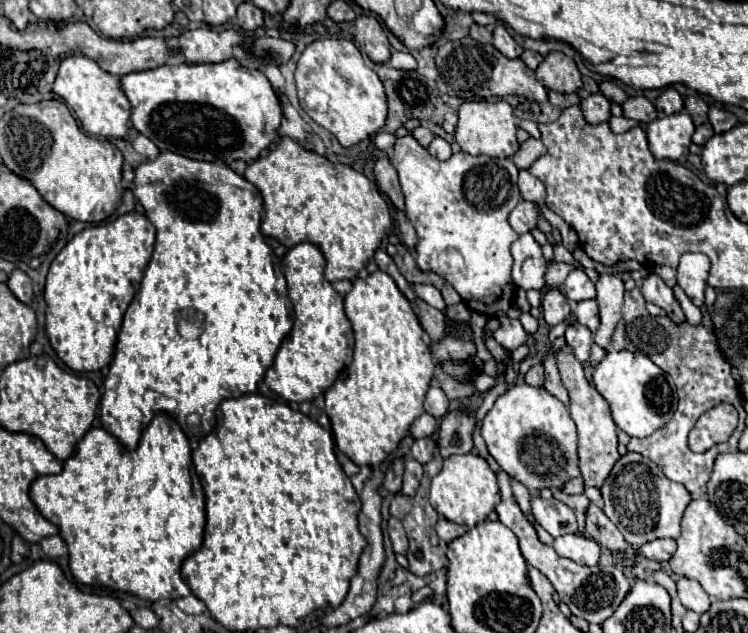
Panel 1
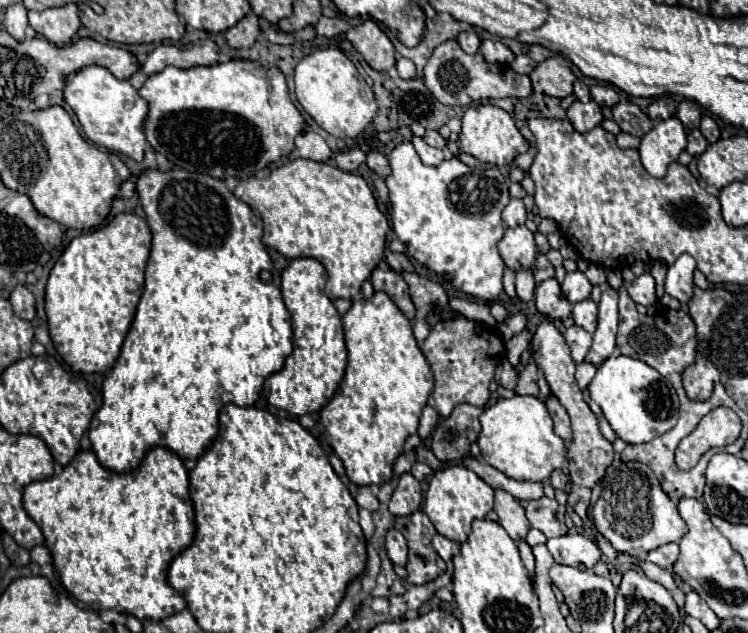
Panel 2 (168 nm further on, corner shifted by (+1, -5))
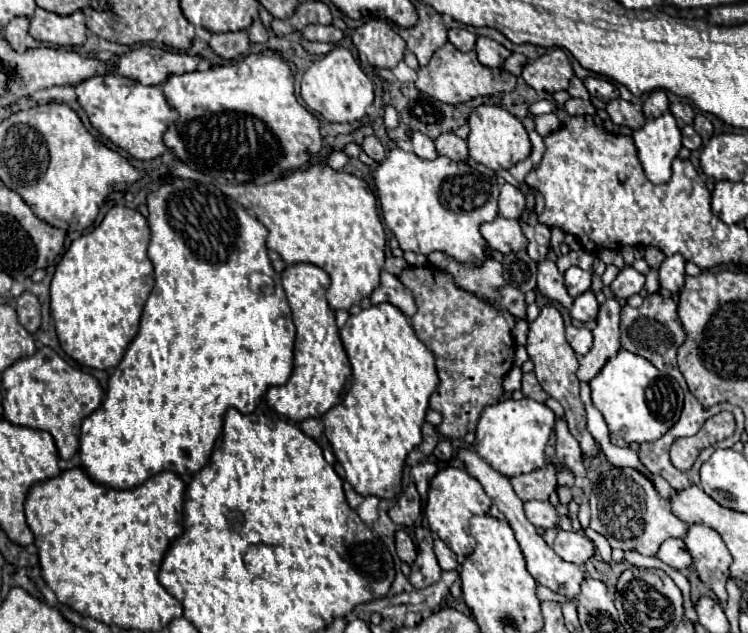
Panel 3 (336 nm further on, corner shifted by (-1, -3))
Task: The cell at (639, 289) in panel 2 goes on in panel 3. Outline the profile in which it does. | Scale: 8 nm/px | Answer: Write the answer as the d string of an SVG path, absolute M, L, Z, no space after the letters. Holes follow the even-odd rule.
M632 267L622 269L616 279L610 283L610 289L614 293L616 299L628 299L634 293L640 293L640 289L644 287L644 275L638 273Z

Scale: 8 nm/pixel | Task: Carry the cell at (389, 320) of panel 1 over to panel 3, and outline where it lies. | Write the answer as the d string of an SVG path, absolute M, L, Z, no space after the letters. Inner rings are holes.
M390 303L372 305L358 315L350 315L344 329L340 329L342 345L352 365L352 387L344 401L332 407L324 417L324 435L334 447L338 463L346 471L346 481L362 497L374 495L380 499L394 499L402 485L402 469L408 453L422 443L422 423L428 411L428 399L438 385L434 355L416 337L414 329L406 321L404 313Z

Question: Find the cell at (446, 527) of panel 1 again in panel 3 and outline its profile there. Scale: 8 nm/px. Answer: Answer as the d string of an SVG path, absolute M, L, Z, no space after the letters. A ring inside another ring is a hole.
M438 537L434 539L434 555L438 559L438 565L444 571L452 571L458 567L458 557L448 549L448 545L444 545L444 541L440 541Z

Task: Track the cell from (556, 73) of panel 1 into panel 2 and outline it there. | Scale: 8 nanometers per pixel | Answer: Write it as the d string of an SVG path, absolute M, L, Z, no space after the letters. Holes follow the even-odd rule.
M556 55L542 61L530 73L530 79L532 79L534 91L562 99L562 97L572 95L572 85L576 77L570 69L570 63L562 55Z

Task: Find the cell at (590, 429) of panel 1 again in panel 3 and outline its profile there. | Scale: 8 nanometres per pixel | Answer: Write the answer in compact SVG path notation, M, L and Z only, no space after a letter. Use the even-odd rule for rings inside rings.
M552 303L544 305L540 309L540 315L530 323L526 351L528 351L528 355L530 355L532 363L534 363L534 373L536 373L538 381L540 381L542 389L564 407L568 429L576 437L576 441L580 443L582 453L596 455L596 441L592 439L592 435L586 429L586 413L584 413L584 405L580 401L580 383L576 379L578 359L576 359L576 353L572 351L572 347L568 345L568 341L564 337L562 315Z

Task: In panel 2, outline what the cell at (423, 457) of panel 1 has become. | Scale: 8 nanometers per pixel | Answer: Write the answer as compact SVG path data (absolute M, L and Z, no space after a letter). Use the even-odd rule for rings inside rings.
M414 463L414 467L412 467L412 471L410 471L422 485L426 485L428 483L428 479L432 477L432 469L430 469L430 465L426 465L426 463Z

